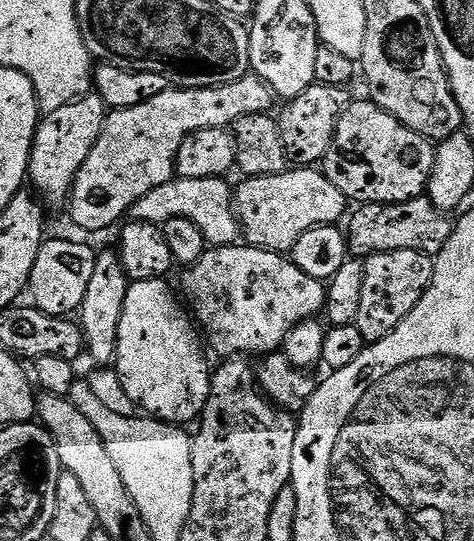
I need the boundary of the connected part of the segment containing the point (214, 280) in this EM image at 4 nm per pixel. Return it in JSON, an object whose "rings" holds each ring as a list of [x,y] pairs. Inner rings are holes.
{"rings":[[[249,244],[216,246],[207,249],[194,266],[183,269],[181,273],[182,290],[186,293],[185,301],[193,321],[200,327],[209,349],[223,354],[221,357],[226,360],[250,356],[246,354],[265,356],[281,351],[292,327],[309,318],[318,318],[326,308],[327,283],[308,276],[308,272],[300,272],[294,261],[277,250],[261,250]]]}

